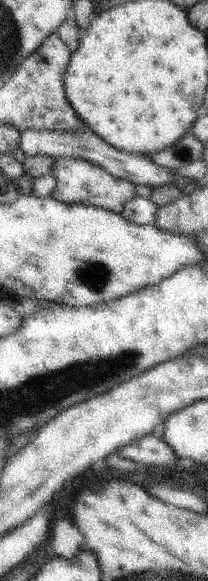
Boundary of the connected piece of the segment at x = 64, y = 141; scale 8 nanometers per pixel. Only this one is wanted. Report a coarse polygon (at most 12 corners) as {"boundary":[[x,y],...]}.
{"boundary":[[89,129],[20,136],[26,157],[84,158],[112,176],[162,188],[174,170],[114,148]]}

